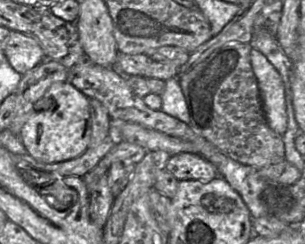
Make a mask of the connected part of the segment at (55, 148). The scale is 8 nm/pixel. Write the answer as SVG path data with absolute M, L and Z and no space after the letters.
M69 82L53 84L34 105L19 138L28 154L43 163L68 161L82 155L90 146L90 99Z

